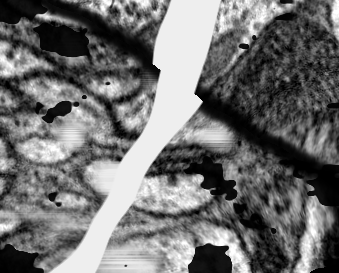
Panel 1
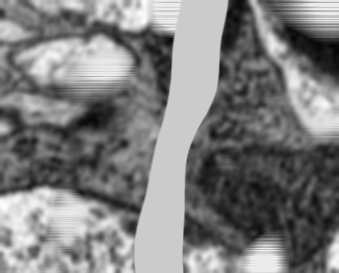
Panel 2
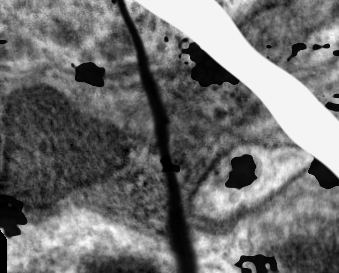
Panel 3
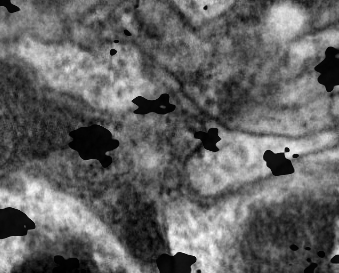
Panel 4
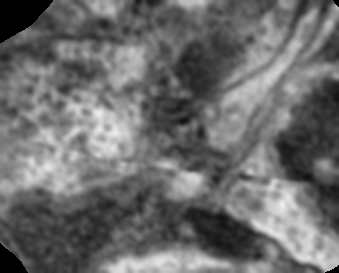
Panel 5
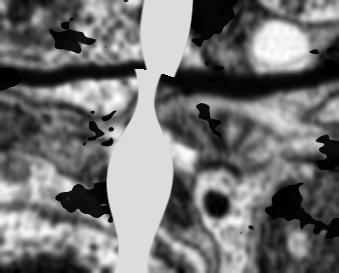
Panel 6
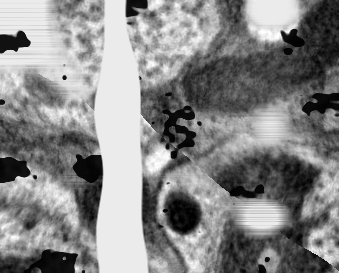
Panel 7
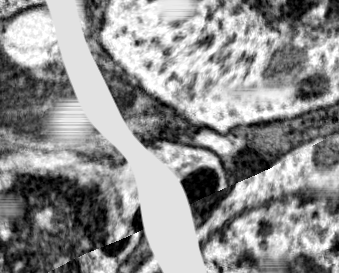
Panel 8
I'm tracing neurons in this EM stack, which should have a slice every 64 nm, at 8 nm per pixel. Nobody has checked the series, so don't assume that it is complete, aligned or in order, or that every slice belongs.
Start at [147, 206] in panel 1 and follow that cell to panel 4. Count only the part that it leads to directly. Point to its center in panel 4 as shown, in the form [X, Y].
[228, 159]

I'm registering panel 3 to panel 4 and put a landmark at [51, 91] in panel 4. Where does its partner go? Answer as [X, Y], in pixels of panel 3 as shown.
[83, 118]

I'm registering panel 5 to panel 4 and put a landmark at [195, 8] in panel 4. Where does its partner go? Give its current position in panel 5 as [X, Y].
[110, 24]

